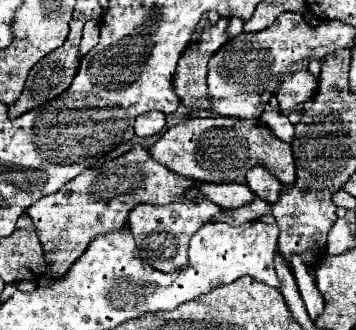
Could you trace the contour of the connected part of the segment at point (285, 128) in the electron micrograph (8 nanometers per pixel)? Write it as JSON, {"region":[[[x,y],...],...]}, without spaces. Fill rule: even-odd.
{"region":[[[266,111],[262,117],[260,117],[268,127],[272,127],[274,135],[278,139],[284,139],[286,143],[292,143],[294,139],[294,125],[288,121],[288,117],[280,111]]]}

